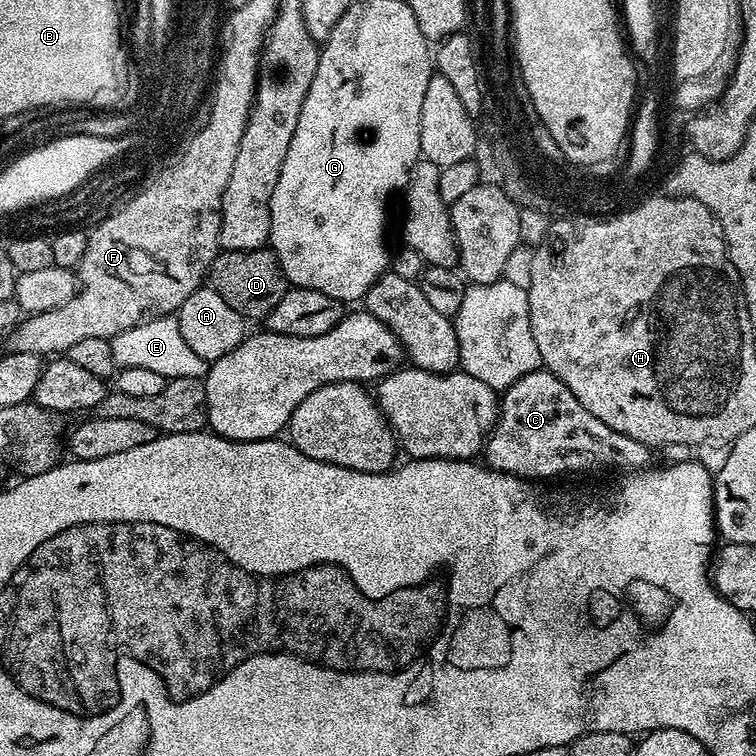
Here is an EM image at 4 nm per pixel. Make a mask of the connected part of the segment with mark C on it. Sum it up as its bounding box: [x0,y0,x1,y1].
[482,370,654,482]

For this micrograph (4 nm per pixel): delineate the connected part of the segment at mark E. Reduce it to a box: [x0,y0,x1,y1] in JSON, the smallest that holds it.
[111,315,209,381]

